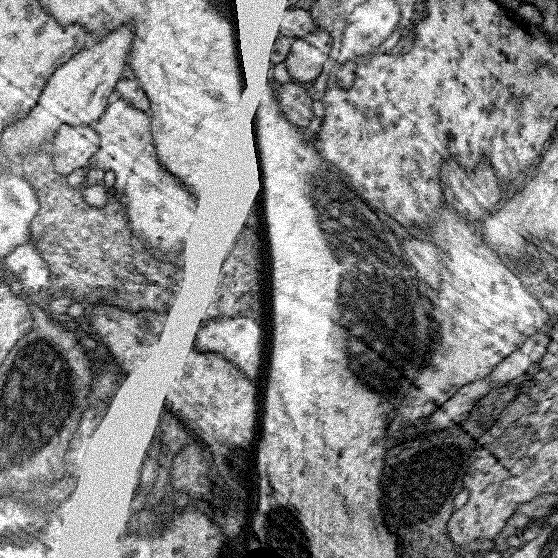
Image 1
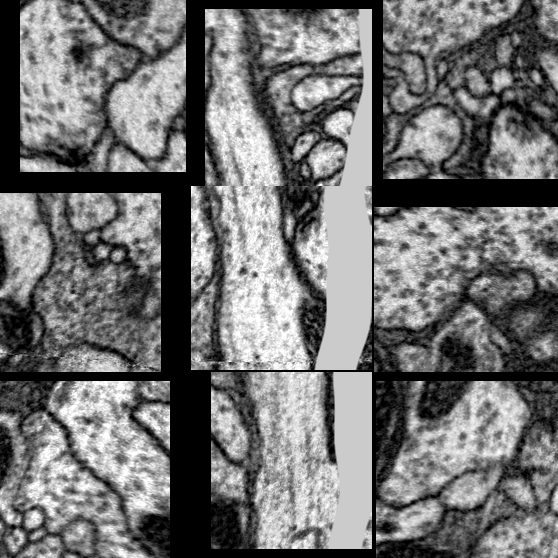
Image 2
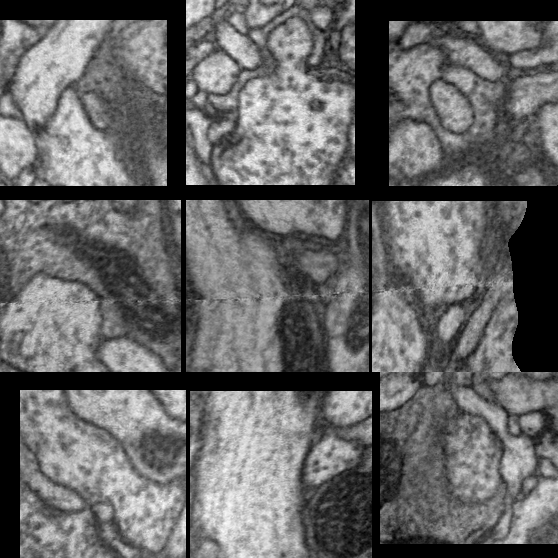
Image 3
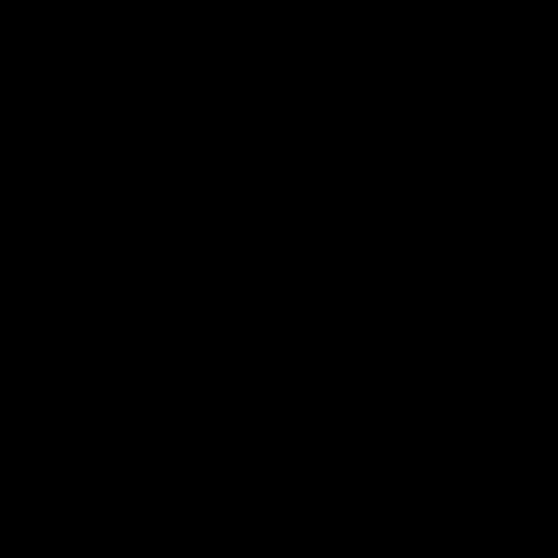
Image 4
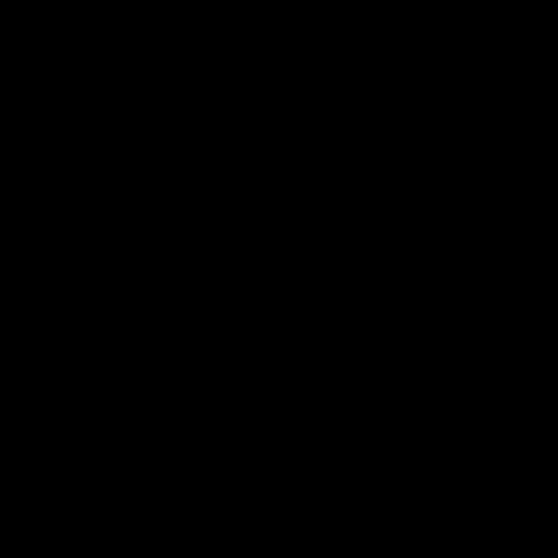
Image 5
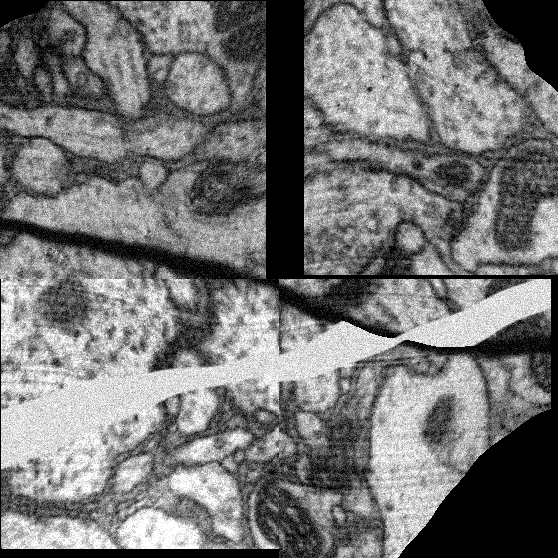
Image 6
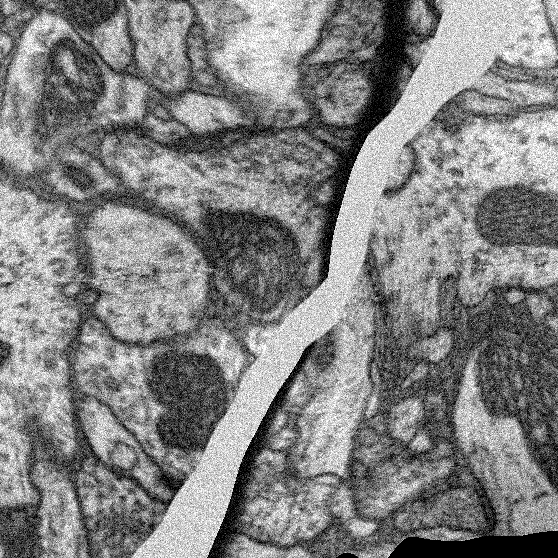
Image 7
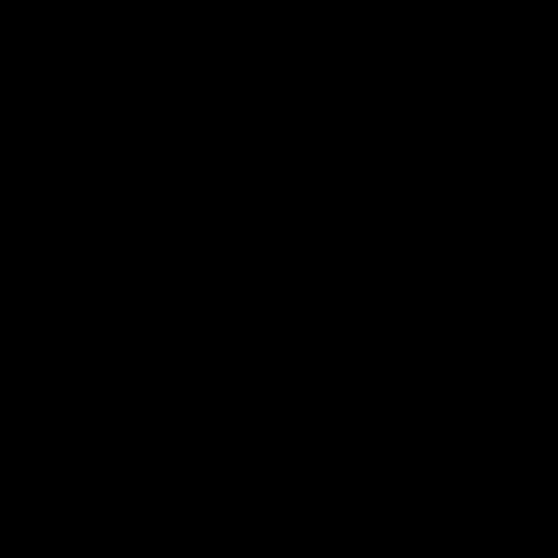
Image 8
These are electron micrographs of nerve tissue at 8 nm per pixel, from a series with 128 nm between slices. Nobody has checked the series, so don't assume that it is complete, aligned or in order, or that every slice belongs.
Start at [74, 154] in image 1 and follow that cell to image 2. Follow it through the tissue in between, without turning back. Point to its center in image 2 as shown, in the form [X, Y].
[89, 205]

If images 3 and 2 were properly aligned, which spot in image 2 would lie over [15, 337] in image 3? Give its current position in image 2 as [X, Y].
[62, 392]

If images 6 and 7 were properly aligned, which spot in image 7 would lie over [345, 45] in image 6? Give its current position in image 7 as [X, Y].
[145, 317]

